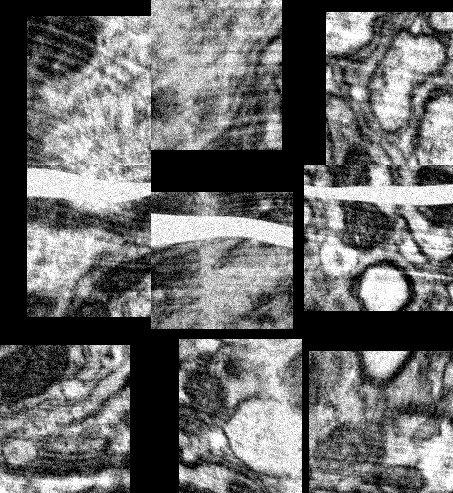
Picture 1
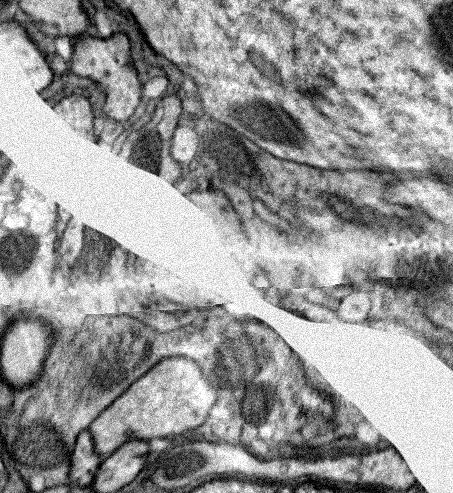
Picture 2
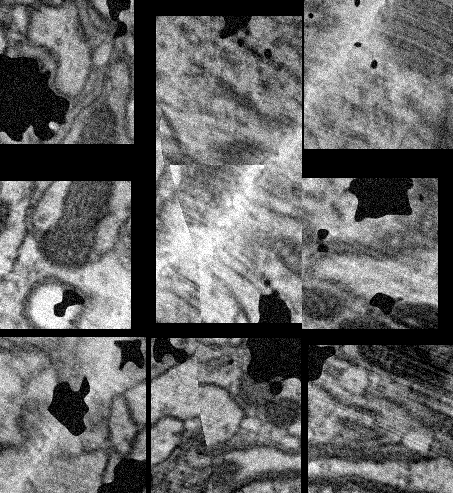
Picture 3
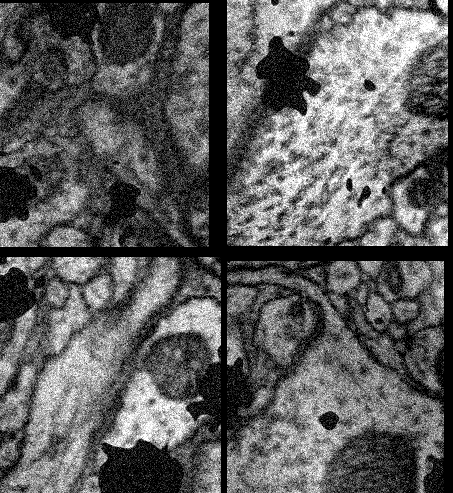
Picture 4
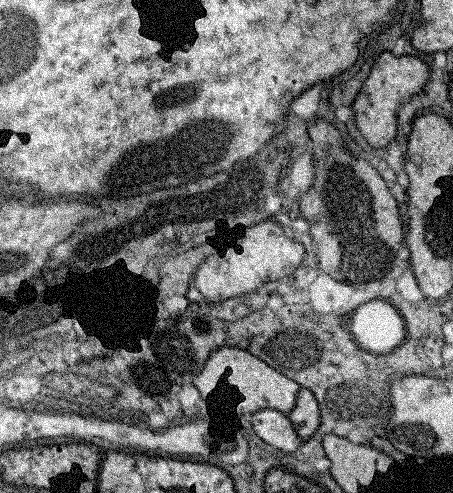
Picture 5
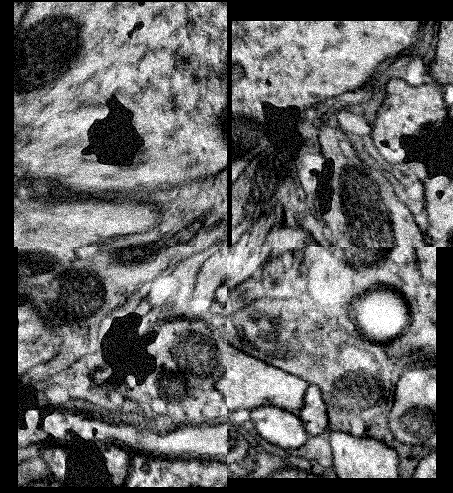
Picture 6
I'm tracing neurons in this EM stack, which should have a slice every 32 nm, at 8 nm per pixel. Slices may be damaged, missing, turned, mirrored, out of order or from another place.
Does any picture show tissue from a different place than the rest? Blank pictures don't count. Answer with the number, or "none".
4

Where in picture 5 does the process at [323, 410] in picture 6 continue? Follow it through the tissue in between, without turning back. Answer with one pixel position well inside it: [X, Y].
[305, 418]

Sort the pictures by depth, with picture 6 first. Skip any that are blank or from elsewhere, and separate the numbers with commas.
6, 2, 3, 1, 5

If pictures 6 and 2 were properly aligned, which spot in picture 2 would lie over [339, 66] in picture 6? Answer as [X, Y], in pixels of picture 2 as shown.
[168, 26]

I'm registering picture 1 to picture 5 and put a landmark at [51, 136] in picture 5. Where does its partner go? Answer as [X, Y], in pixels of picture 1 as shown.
[85, 154]

